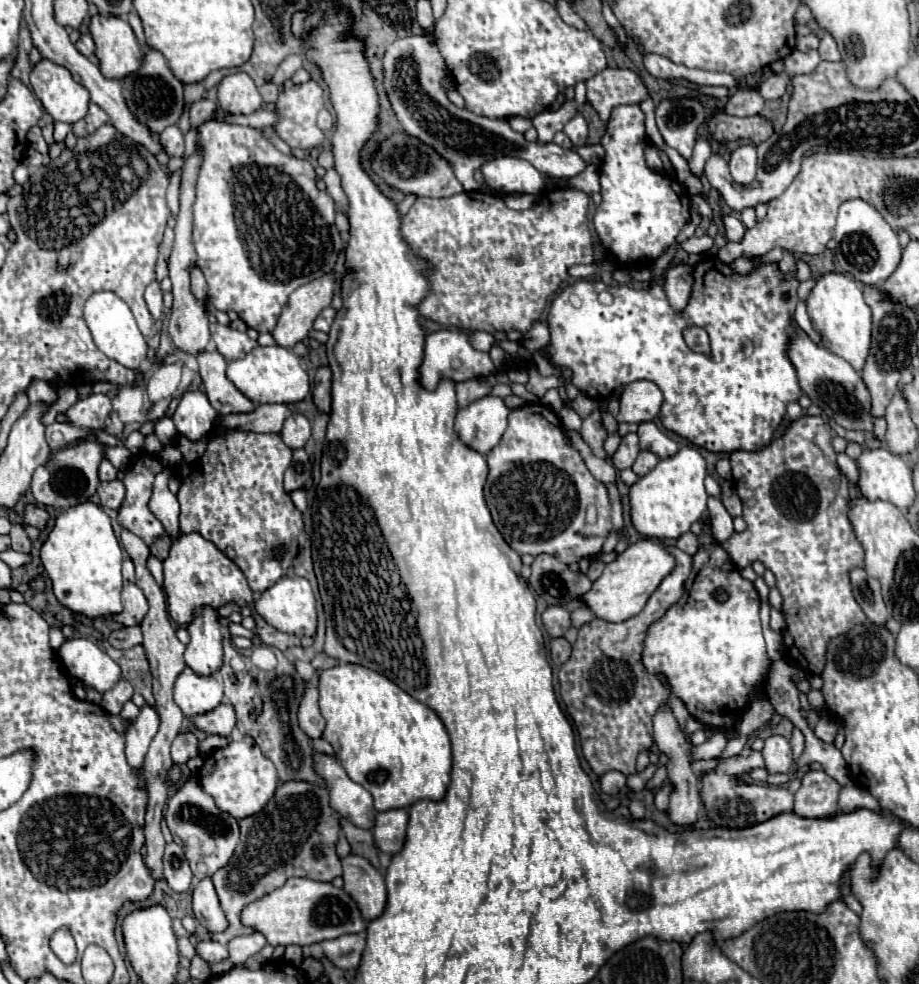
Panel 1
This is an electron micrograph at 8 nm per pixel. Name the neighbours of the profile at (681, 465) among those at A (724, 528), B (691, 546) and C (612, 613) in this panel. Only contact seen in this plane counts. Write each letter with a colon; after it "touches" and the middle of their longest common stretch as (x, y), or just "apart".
A: touches (706, 506)
B: touches (681, 534)
C: touches (653, 539)

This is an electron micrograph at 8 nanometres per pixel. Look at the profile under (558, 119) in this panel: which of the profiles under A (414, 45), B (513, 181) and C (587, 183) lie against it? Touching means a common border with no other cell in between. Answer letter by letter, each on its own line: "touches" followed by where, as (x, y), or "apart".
A: touches (543, 144)
B: apart
C: apart

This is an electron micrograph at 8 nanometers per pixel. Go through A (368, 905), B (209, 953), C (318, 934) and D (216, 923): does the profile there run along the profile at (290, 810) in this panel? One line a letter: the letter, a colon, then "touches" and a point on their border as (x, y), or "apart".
A: touches (341, 866)
B: touches (218, 941)
C: touches (270, 892)
D: touches (221, 907)

